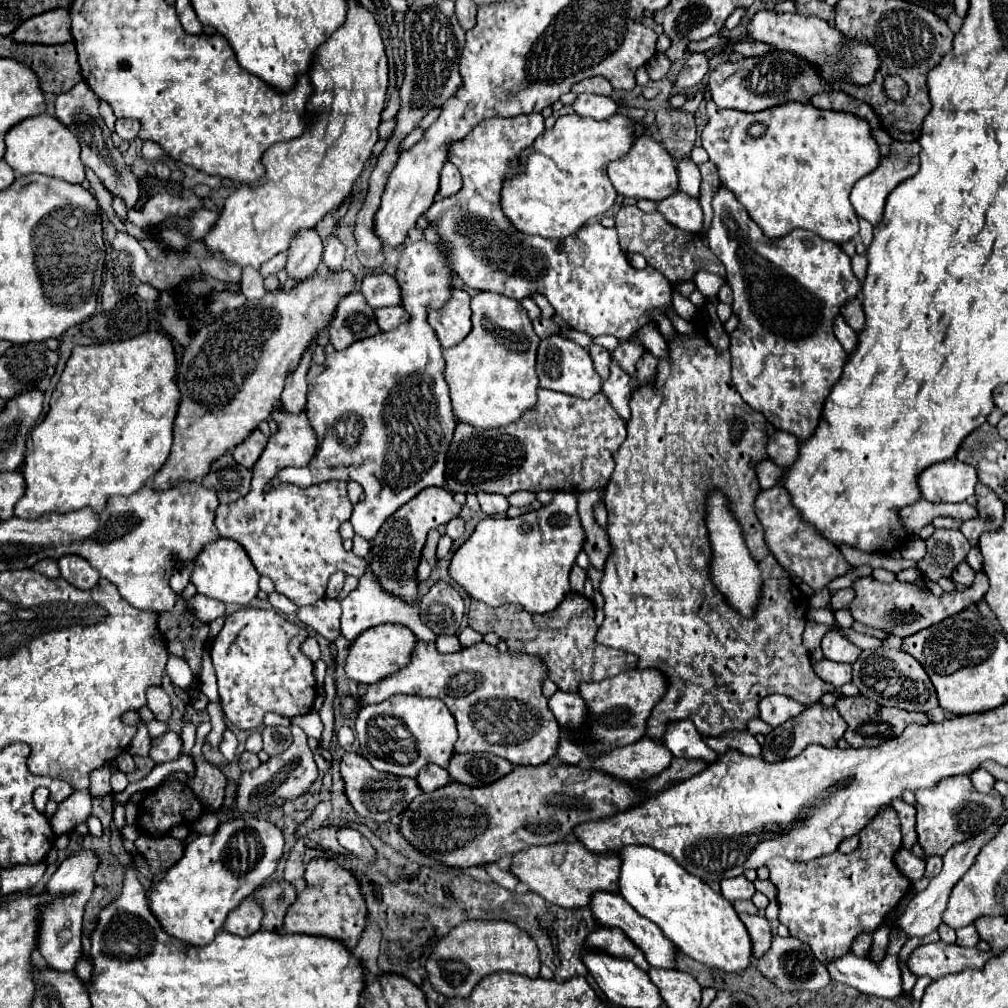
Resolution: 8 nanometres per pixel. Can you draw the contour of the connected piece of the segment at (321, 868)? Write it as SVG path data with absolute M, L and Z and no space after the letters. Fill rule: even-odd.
M315 857L309 861L305 869L305 881L307 881L307 887L301 893L297 893L295 903L287 909L283 931L339 939L339 941L345 941L349 949L353 949L367 921L367 903L355 875L345 867L341 867L339 861L333 857L327 857L327 859Z

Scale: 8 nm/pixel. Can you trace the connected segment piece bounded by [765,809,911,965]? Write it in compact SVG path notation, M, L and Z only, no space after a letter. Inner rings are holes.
M883 809L883 813L859 833L859 839L859 849L847 855L831 853L807 863L773 857L765 863L771 873L769 881L779 891L779 923L789 929L791 937L807 943L823 965L843 957L859 933L873 933L911 885L893 861L901 849L901 827L895 809Z

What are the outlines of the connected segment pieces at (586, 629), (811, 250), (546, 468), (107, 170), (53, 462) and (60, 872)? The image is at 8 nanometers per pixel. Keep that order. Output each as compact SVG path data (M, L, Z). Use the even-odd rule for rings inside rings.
M567 593L557 609L543 615L529 615L521 605L489 607L473 599L467 611L467 623L479 633L497 633L501 639L507 641L509 649L529 651L543 657L547 665L547 677L555 681L561 691L577 691L579 683L603 681L627 669L637 669L635 655L595 643L595 607L587 597L579 593Z
M719 185L713 193L713 201L711 201L711 207L713 207L713 221L711 221L711 227L709 227L709 247L711 251L723 261L725 269L727 269L727 283L731 283L731 289L733 289L733 311L739 315L739 325L737 329L731 333L731 379L737 387L737 391L741 393L741 397L759 413L763 413L767 417L767 421L777 427L777 429L783 429L783 431L789 431L793 433L799 441L805 441L815 425L819 423L819 415L821 415L821 407L823 407L823 399L827 399L827 393L831 389L831 385L835 385L835 381L841 377L841 371L843 371L843 365L847 361L847 353L843 351L843 347L839 345L839 341L835 339L833 335L833 319L835 315L839 313L841 305L845 301L849 301L851 297L855 297L859 291L861 291L861 283L857 281L857 277L853 275L851 271L851 257L841 249L841 245L837 243L831 243L831 241L825 241L821 239L819 235L813 235L811 231L807 229L793 229L791 233L783 235L783 237L777 237L777 239L769 239L763 235L763 231L759 229L759 225L755 225L755 221L747 215L745 207L737 201L737 197L733 195L733 191L729 191L725 185Z
M539 389L537 407L503 429L471 429L457 423L445 463L445 487L453 493L603 491L615 469L613 451L625 441L625 421L599 391L591 399Z
M81 81L71 91L61 93L55 101L55 115L57 119L79 139L81 145L81 161L103 181L103 185L113 193L119 195L127 207L137 207L141 199L141 187L139 179L129 173L129 165L123 161L123 155L111 141L111 131L103 123L99 115L99 97L93 93L93 89Z
M149 331L149 333L141 333L133 339L127 341L115 341L115 343L103 343L103 345L91 345L91 347L75 347L65 371L61 373L61 379L51 395L49 401L49 413L47 417L31 431L31 443L33 443L33 451L27 453L25 461L23 461L23 475L27 481L27 489L25 495L21 497L21 501L15 505L15 517L23 517L23 519L37 519L43 513L67 513L67 511L77 511L83 507L91 507L93 511L103 511L107 507L107 499L111 495L125 495L125 493L135 493L137 489L141 489L145 483L149 483L149 477L153 477L163 463L167 461L169 453L171 453L171 443L173 443L173 417L175 417L175 409L179 407L179 389L175 385L175 371L177 371L177 361L175 361L175 351L173 345L169 341L167 335L157 333L157 331Z
M79 849L77 853L71 853L55 871L51 881L47 883L49 893L61 893L57 901L51 905L43 907L43 913L39 917L39 951L47 959L47 963L55 971L73 971L75 963L81 959L81 919L83 919L83 909L85 903L89 901L95 883L93 883L93 873L99 865L99 855L91 849Z

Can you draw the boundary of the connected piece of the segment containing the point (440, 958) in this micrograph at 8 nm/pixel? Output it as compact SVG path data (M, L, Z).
M463 921L437 943L425 967L433 989L451 999L469 997L473 987L495 971L507 971L535 979L539 977L541 961L535 941L517 925L507 921Z

